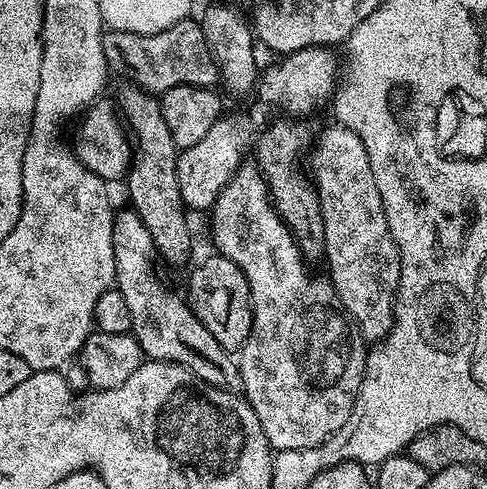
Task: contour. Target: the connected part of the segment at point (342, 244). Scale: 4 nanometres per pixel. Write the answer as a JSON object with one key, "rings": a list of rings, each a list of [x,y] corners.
{"rings":[[[332,124],[321,138],[319,135],[315,139],[310,150],[310,158],[311,154],[310,177],[318,194],[324,221],[324,258],[326,263],[328,262],[327,277],[336,290],[344,310],[352,317],[354,325],[360,329],[365,343],[378,343],[388,335],[394,324],[394,308],[400,279],[400,253],[394,236],[390,236],[386,212],[382,208],[382,196],[378,196],[378,184],[374,184],[374,172],[370,172],[370,156],[366,156],[362,140],[358,140],[354,132],[339,124]]]}

